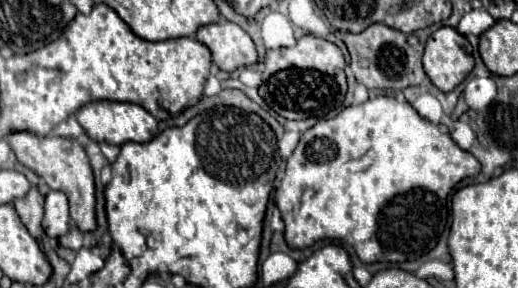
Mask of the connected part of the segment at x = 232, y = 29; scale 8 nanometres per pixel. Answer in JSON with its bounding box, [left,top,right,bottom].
[197,19,257,73]

